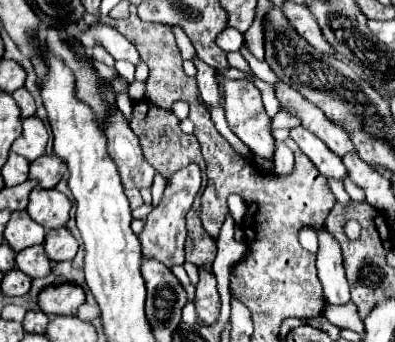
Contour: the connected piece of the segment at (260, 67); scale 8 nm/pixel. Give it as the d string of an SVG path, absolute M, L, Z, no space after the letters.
M243 42L243 46L241 46L241 54L243 54L243 58L246 59L256 77L272 85L279 81L277 75L271 70L267 62L257 60L253 54L249 52L249 48L247 48L245 42Z

